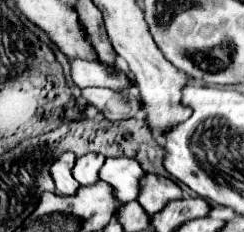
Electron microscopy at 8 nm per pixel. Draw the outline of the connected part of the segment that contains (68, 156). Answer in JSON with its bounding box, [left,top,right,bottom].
[51,153,81,195]

